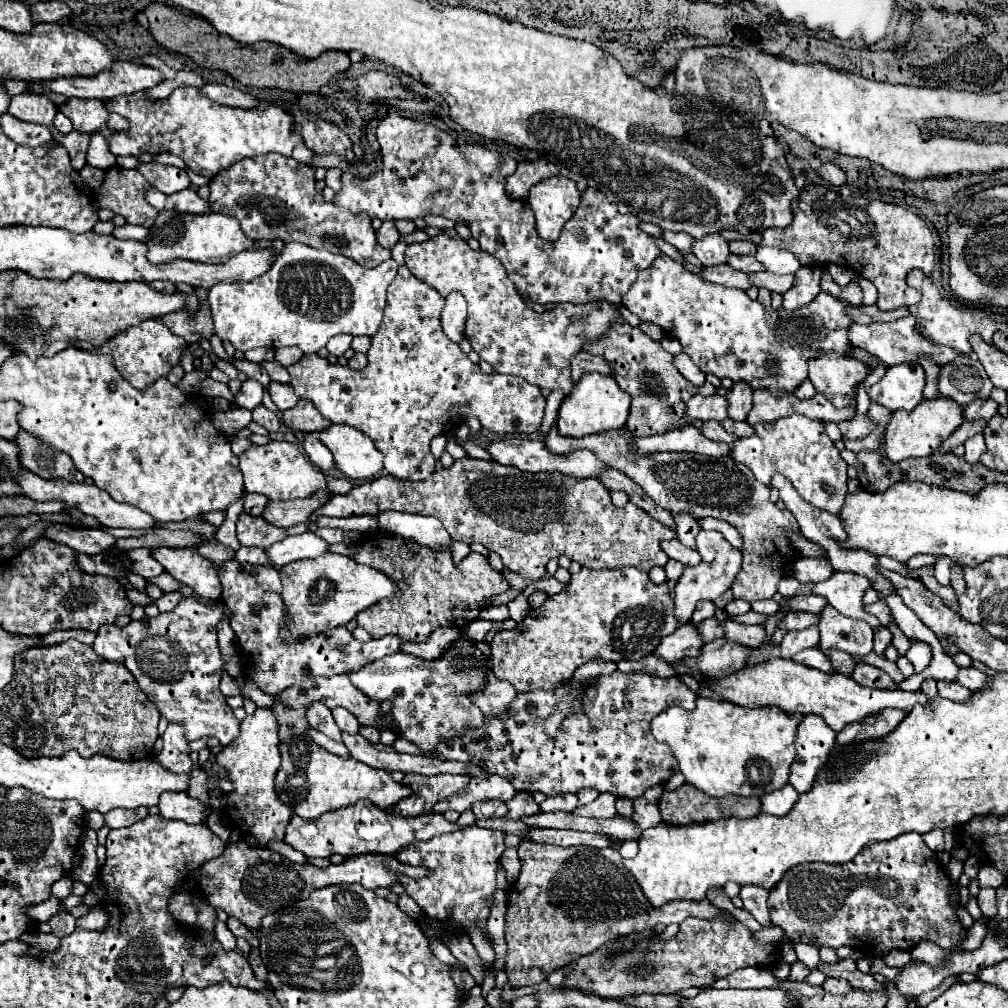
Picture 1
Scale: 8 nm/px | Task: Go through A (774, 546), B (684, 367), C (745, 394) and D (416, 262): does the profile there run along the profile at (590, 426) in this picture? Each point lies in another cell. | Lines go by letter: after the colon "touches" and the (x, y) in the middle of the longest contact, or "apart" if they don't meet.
A: touches (585, 435)
B: apart
C: apart
D: touches (571, 390)

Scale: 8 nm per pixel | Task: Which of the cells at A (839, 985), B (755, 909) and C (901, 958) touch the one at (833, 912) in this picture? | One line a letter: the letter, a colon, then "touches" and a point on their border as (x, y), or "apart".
A: apart
B: touches (768, 909)
C: touches (897, 950)

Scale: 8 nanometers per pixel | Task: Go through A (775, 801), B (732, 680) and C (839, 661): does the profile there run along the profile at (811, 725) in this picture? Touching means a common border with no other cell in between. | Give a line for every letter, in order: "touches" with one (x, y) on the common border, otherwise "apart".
A: touches (793, 788)
B: touches (823, 721)
C: apart

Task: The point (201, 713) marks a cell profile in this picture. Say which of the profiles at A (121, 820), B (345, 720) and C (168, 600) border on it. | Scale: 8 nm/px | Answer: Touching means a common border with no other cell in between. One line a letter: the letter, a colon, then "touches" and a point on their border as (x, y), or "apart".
A: apart
B: apart
C: touches (173, 608)

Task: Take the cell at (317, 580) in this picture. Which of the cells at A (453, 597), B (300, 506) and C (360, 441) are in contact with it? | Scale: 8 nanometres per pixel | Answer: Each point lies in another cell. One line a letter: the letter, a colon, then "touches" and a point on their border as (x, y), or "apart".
A: touches (379, 571)
B: apart
C: apart

